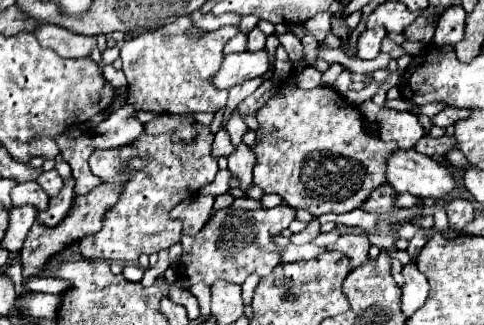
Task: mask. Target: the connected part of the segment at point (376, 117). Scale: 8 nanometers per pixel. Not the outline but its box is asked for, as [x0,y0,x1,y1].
[359,100,423,150]

